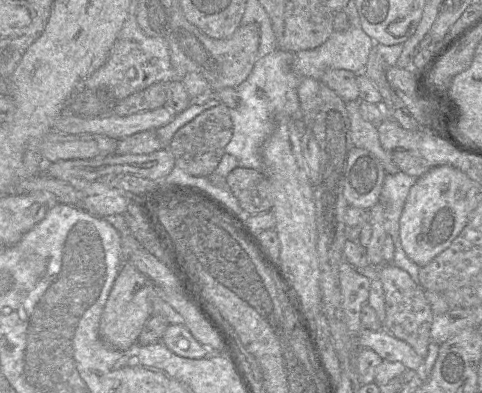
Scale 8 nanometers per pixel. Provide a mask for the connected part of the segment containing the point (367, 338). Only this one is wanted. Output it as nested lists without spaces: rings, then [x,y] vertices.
[[[383,327],[379,330],[362,328],[356,337],[356,347],[374,350],[382,360],[401,362],[409,370],[419,370],[424,358],[405,341],[396,338]]]

